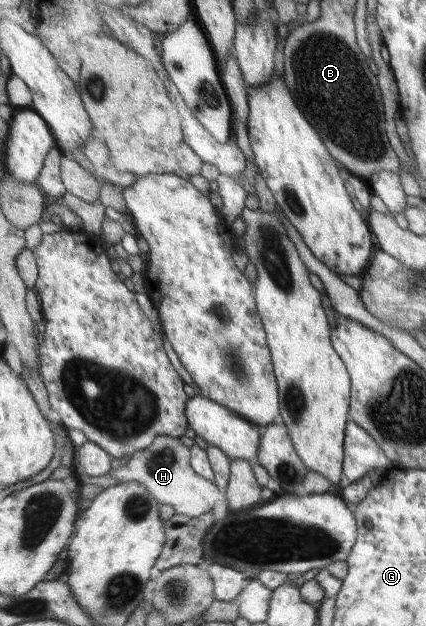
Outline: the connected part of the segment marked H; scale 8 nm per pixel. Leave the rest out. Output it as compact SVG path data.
M157 436L151 446L132 454L126 466L120 465L108 473L119 483L141 484L159 504L169 505L175 513L186 517L203 515L223 502L223 496L213 482L205 480L191 467L191 449L171 436Z

